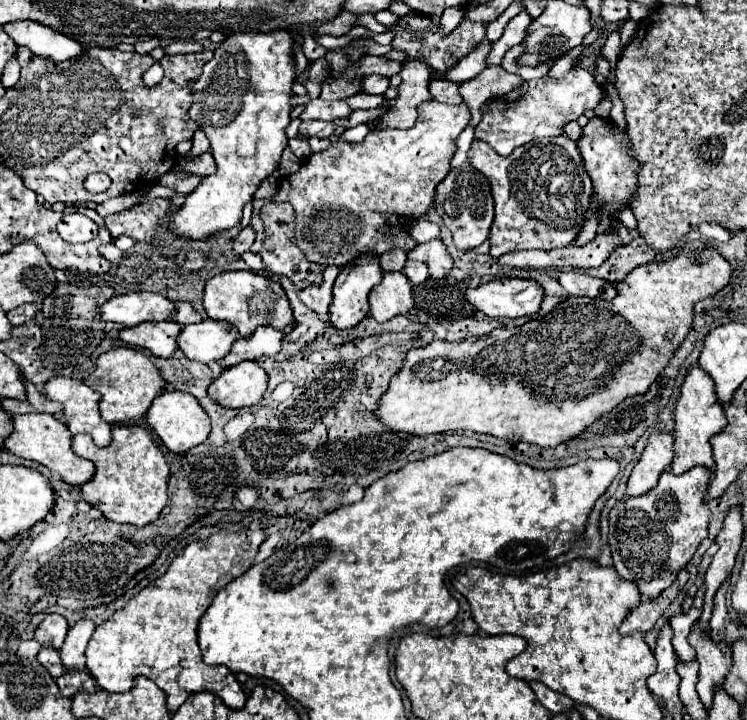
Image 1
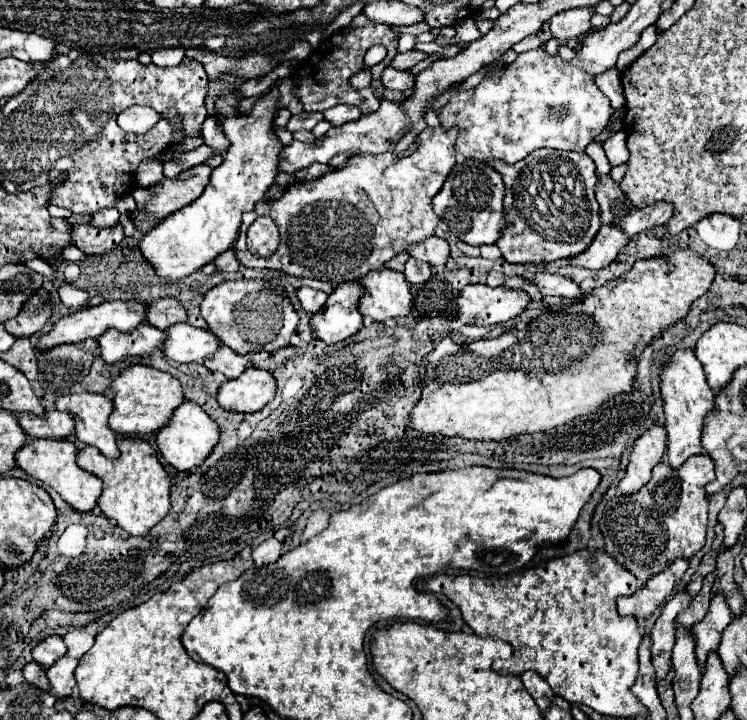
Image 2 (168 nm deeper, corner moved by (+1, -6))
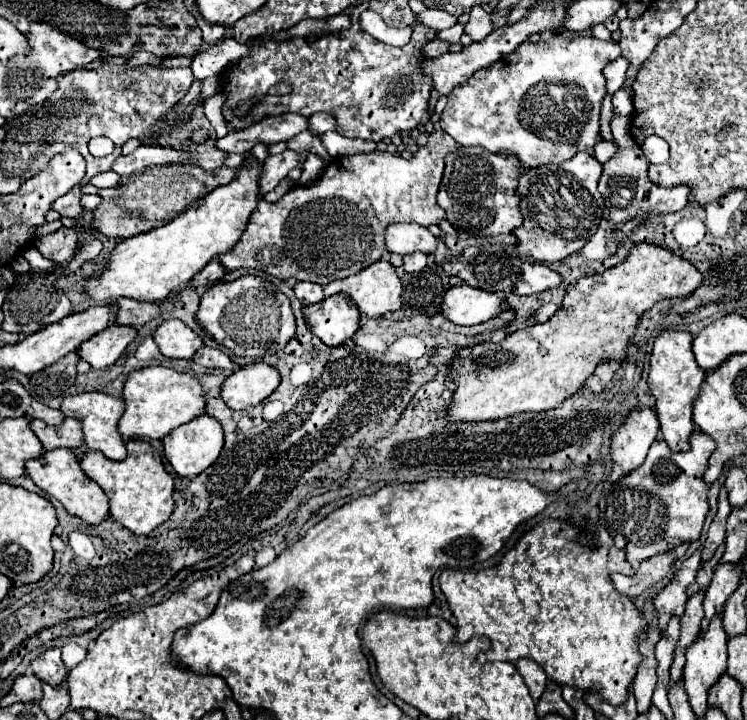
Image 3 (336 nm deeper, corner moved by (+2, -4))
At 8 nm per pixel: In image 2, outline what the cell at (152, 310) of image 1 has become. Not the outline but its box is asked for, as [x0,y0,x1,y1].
[38,300,146,350]

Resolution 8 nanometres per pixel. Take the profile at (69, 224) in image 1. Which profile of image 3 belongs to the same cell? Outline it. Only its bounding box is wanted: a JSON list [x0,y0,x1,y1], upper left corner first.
[35,228,79,266]

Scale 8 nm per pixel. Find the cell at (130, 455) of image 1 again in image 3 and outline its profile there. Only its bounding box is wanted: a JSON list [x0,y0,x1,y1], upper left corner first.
[81,440,175,534]

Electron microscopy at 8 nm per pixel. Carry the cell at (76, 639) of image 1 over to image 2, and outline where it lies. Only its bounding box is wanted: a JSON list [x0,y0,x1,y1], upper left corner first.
[48,656,78,698]

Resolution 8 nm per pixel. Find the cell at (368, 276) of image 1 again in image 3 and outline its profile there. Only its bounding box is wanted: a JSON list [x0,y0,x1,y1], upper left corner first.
[303,294,359,348]

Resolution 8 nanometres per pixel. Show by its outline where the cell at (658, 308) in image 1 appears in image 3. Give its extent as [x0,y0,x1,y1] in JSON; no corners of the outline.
[449,242,701,420]

